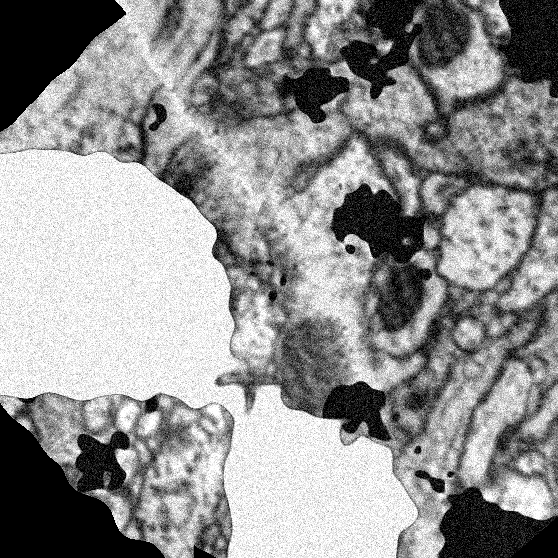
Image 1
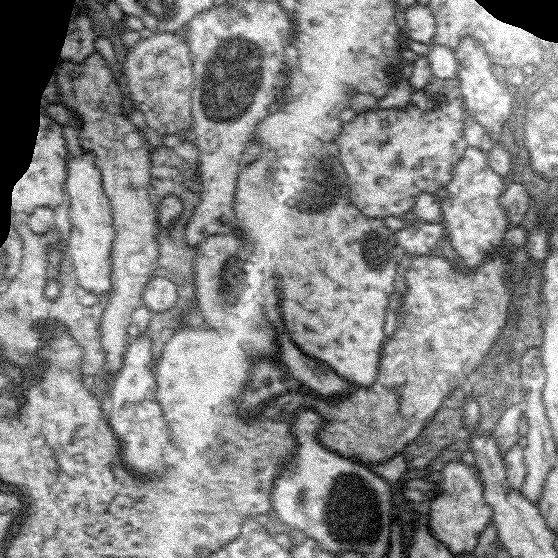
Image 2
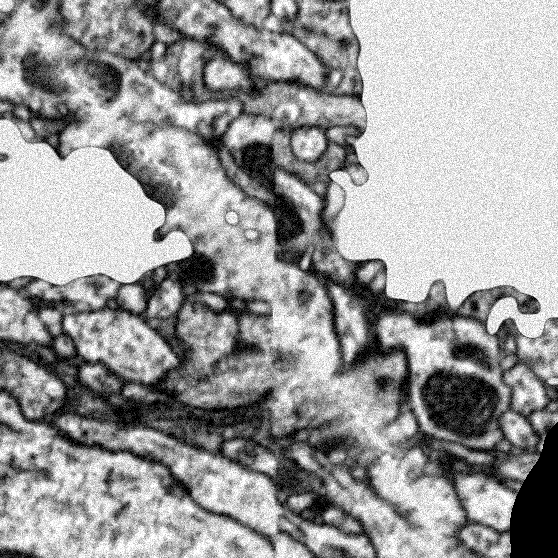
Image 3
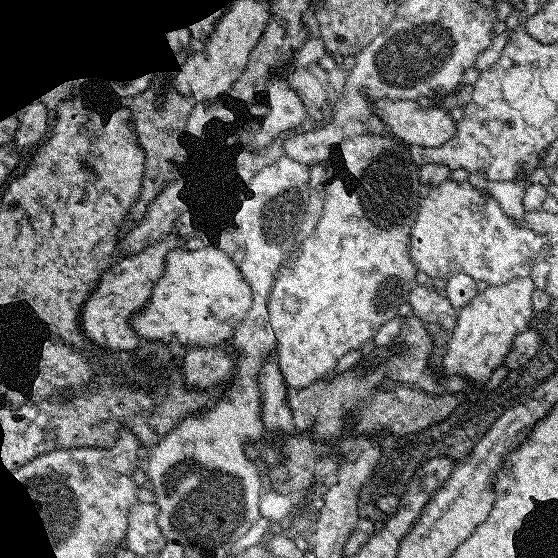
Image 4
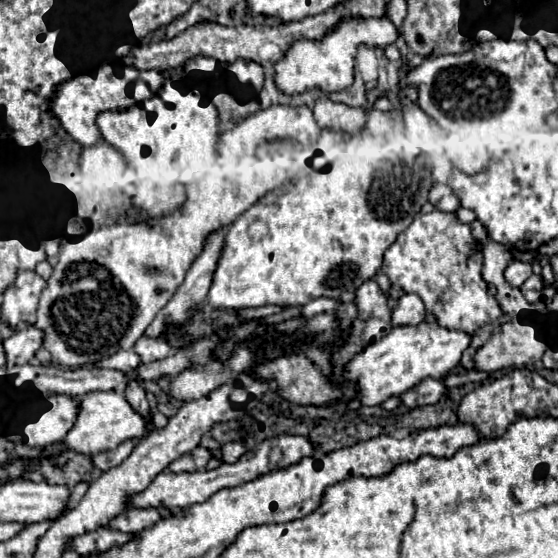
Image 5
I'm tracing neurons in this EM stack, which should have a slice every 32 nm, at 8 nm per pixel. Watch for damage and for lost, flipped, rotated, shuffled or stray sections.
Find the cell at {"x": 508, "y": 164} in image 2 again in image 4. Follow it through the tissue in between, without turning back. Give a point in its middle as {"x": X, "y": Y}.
{"x": 542, "y": 301}

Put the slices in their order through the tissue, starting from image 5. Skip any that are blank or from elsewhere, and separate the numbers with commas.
5, 4, 3, 2, 1

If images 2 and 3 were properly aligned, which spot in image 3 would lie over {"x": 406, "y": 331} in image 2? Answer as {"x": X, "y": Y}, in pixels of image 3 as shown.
{"x": 256, "y": 324}

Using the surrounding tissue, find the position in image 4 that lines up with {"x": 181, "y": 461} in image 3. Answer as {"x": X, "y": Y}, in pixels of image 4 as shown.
{"x": 489, "y": 458}

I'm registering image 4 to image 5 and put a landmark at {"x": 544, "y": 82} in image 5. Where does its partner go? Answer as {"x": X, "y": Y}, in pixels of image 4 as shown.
{"x": 470, "y": 7}

